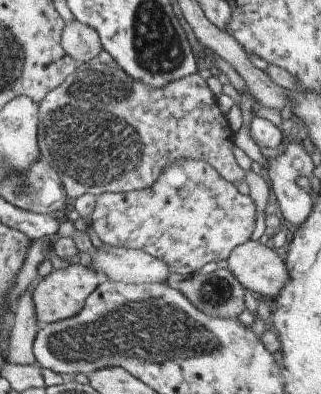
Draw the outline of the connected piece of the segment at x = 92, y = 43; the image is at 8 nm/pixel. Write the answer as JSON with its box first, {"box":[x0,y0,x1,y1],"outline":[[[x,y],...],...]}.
{"box":[59,19,102,64],"outline":[[[75,19],[65,22],[59,42],[65,54],[78,64],[93,60],[102,51],[96,30]]]}

